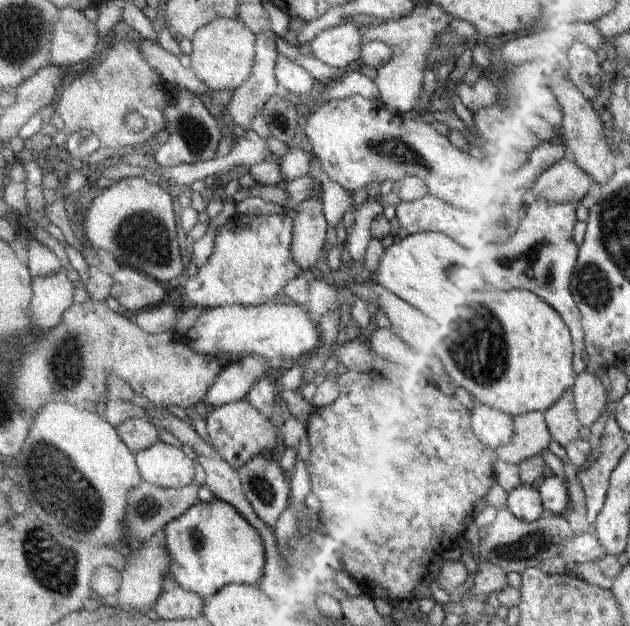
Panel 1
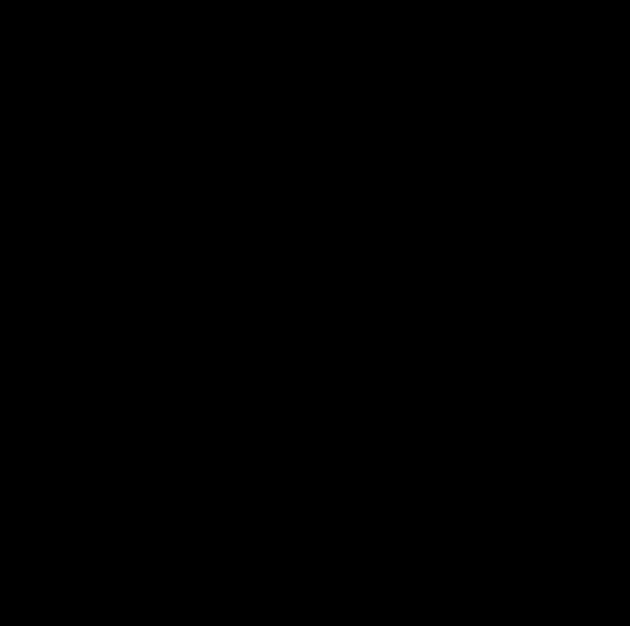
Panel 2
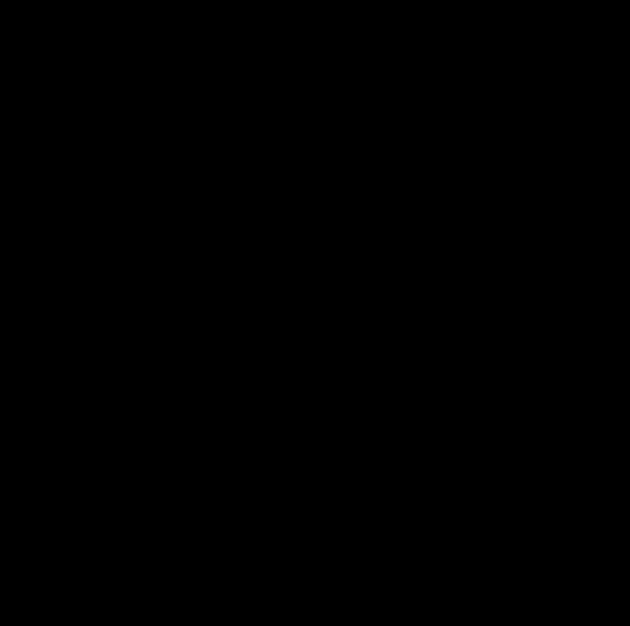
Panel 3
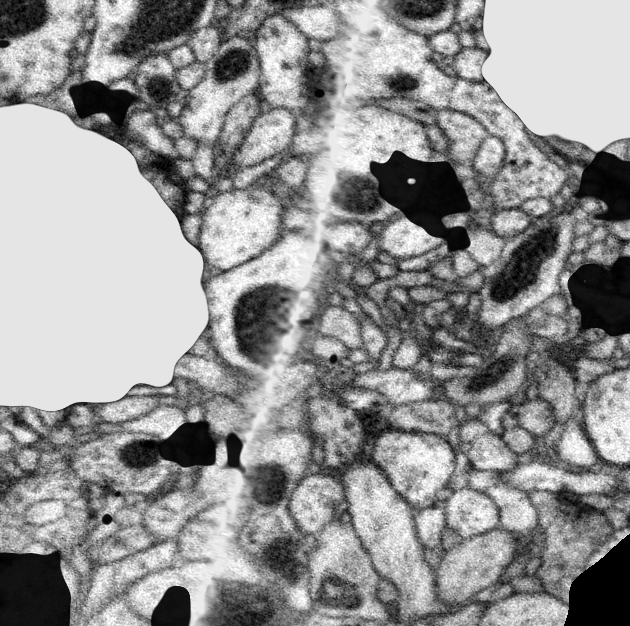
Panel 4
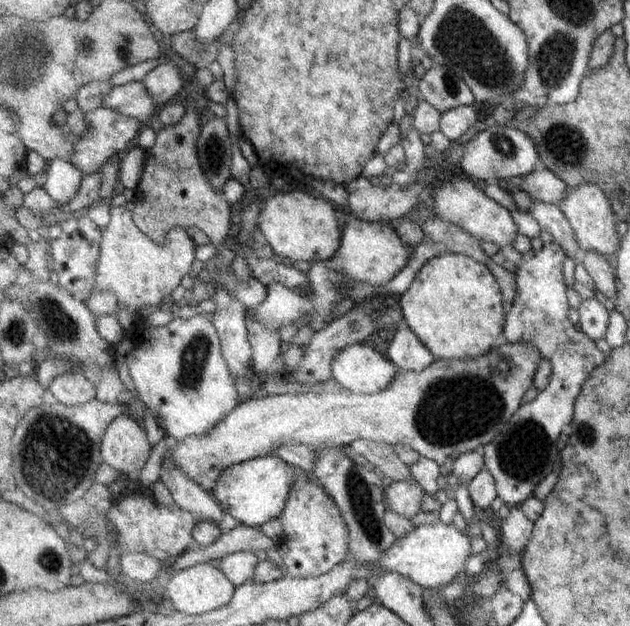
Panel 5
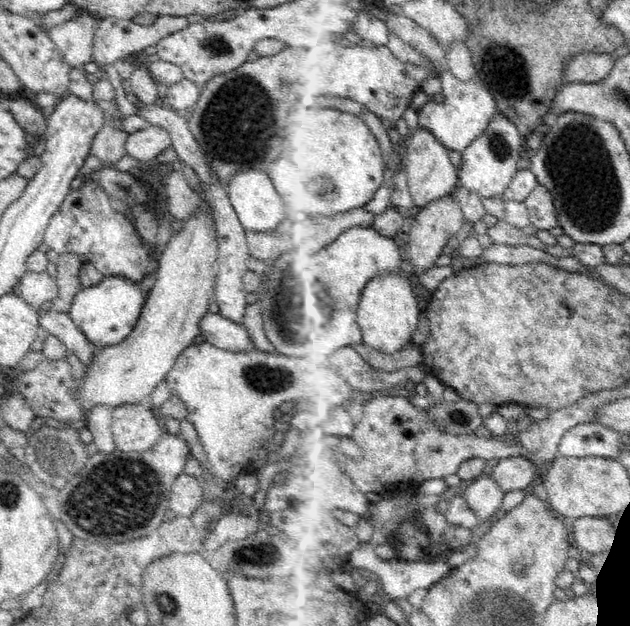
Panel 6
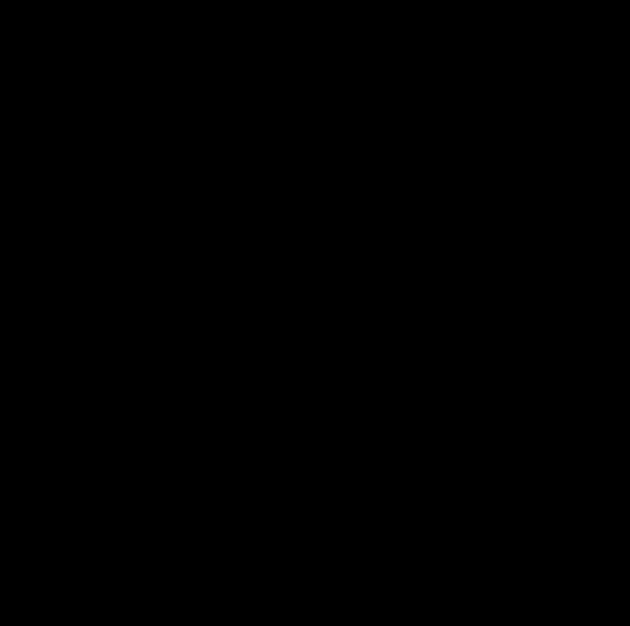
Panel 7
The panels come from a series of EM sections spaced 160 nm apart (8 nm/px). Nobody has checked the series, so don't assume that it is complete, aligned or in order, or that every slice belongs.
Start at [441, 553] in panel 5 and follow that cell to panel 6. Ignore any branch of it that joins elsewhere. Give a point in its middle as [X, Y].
[68, 132]

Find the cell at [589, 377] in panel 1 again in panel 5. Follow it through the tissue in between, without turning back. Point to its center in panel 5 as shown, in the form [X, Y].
[455, 407]

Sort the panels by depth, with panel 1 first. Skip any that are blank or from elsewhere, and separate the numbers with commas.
1, 4, 6, 5

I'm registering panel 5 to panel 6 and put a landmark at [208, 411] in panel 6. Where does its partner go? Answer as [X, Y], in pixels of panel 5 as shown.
[166, 378]

